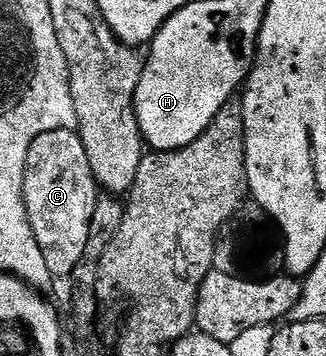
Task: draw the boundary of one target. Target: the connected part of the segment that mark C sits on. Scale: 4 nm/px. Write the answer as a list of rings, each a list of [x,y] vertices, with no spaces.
[[[76,131],[43,133],[31,141],[25,158],[23,201],[47,269],[54,277],[72,276],[83,249],[87,249],[87,233],[91,233],[91,213],[99,198],[99,188],[87,161],[87,149]]]

